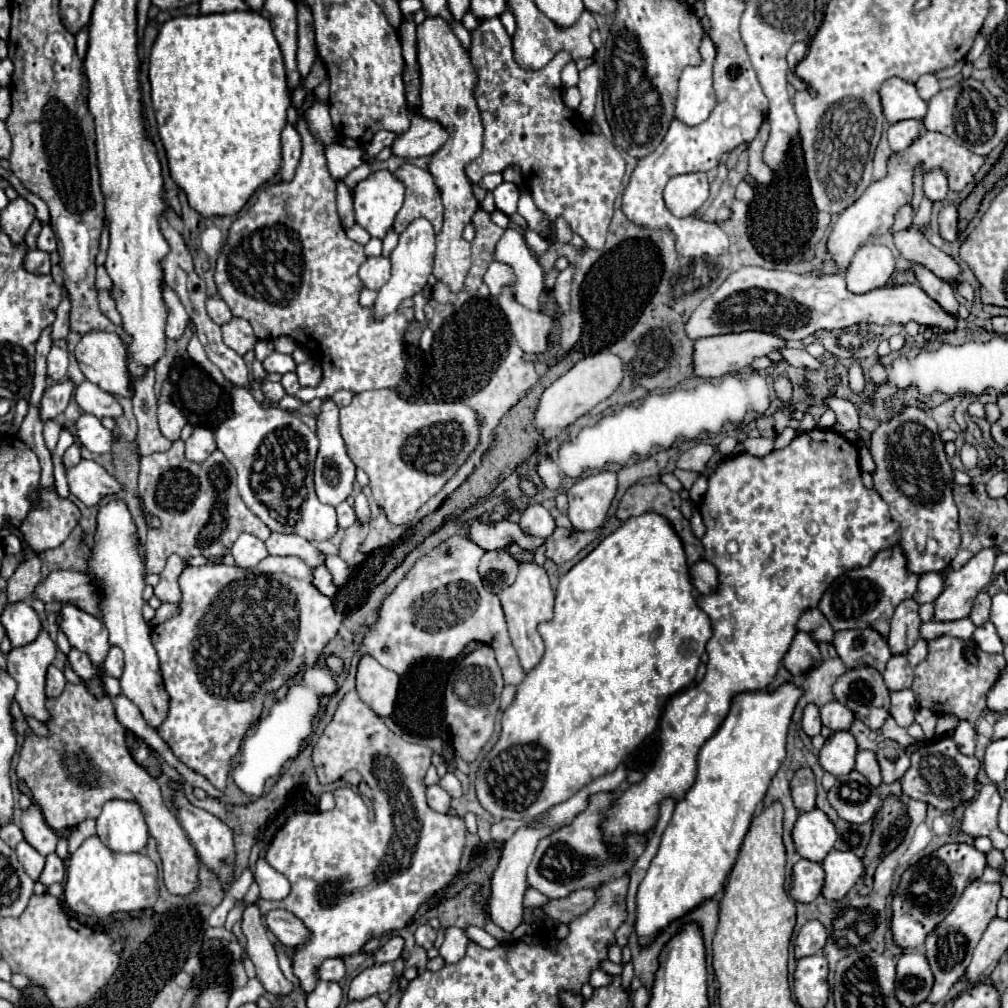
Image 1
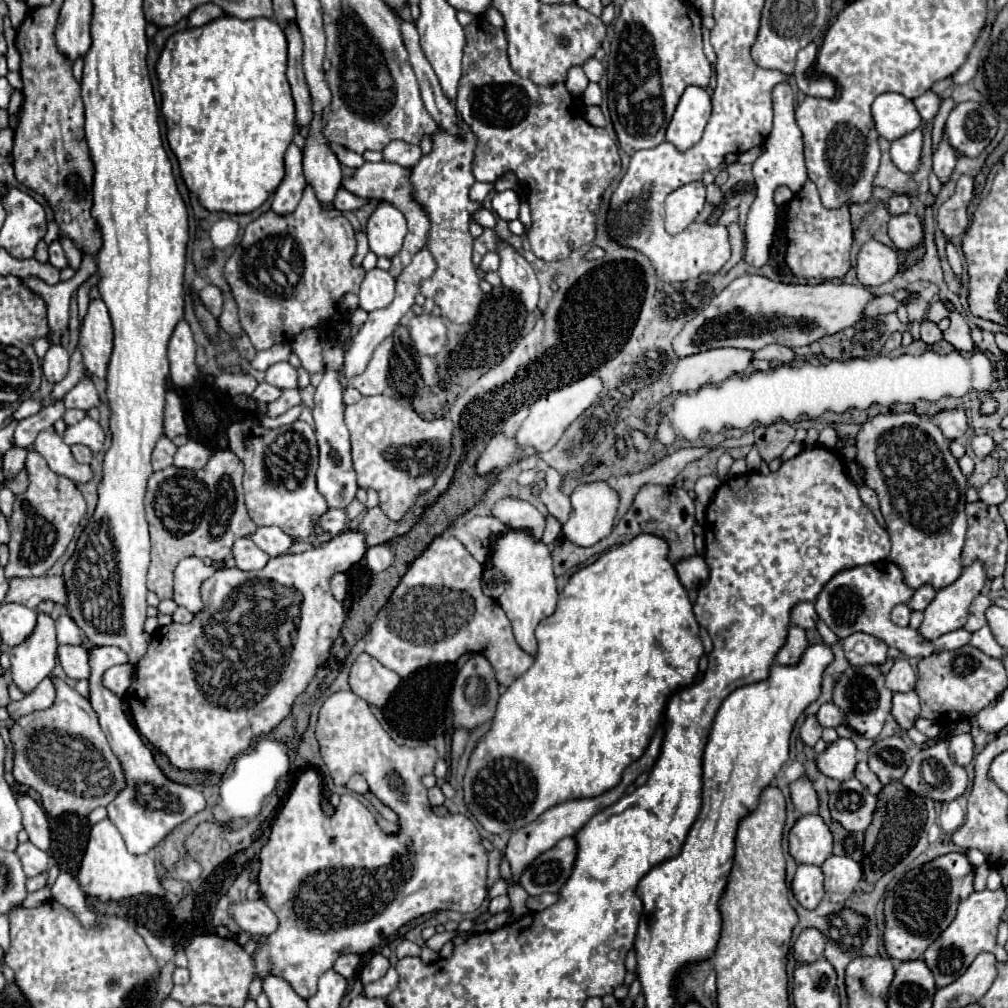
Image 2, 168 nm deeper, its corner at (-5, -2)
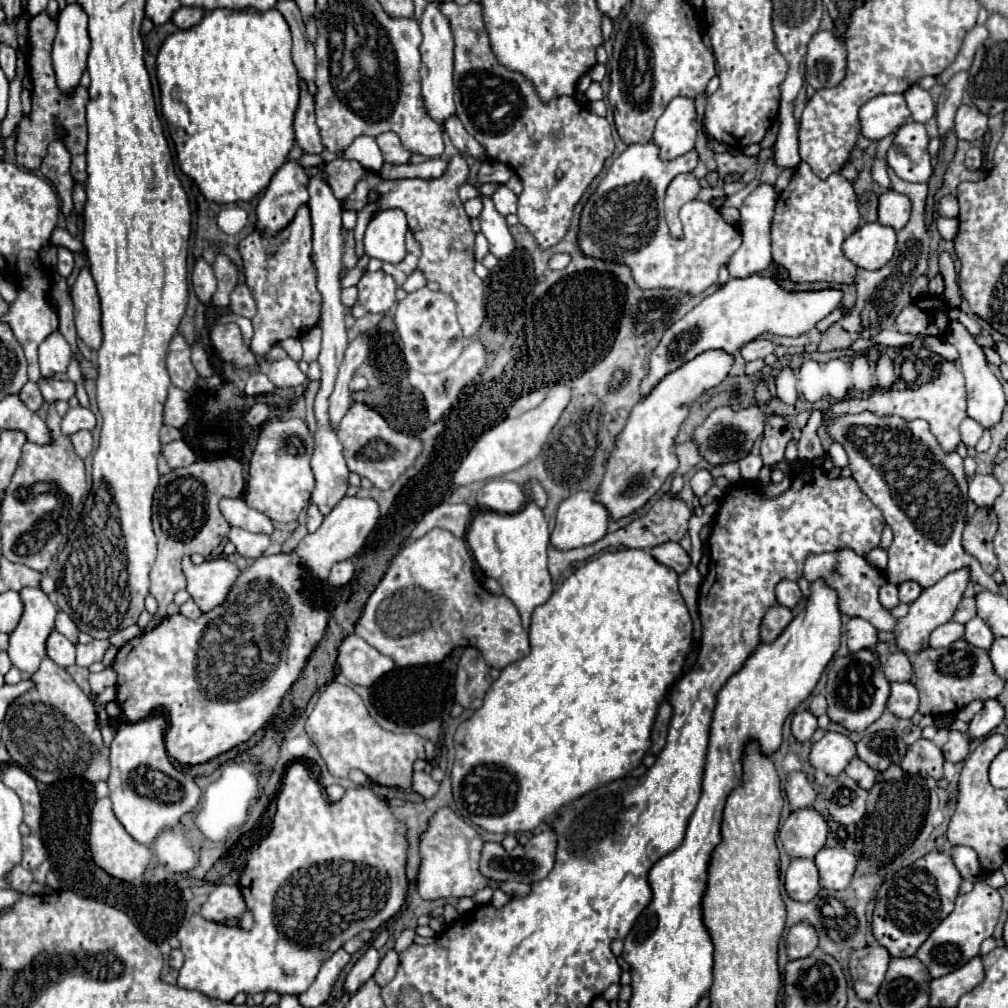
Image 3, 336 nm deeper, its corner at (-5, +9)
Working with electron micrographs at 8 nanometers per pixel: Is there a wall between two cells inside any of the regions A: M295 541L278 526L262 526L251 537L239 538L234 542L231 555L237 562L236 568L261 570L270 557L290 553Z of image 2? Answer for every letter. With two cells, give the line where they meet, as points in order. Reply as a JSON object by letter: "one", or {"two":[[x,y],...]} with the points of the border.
{"A":{"two":[[251,537],[260,548],[270,556]]}}

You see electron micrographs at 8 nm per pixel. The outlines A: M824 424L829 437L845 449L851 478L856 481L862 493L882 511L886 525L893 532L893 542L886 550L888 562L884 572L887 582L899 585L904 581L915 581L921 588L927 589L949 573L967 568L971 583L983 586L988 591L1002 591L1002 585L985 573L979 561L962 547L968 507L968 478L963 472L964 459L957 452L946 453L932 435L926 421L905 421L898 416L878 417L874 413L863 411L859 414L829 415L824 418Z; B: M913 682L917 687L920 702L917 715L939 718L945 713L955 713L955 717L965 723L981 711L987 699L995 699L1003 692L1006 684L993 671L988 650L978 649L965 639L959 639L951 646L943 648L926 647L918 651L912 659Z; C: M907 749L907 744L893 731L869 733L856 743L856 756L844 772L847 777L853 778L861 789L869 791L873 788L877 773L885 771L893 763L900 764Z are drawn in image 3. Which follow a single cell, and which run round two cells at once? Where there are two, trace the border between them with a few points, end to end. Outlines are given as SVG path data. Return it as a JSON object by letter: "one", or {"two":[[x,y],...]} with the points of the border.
{"A":"one","B":{"two":[[984,701],[975,698],[954,712]]},"C":{"two":[[856,756],[867,763],[877,772]]}}

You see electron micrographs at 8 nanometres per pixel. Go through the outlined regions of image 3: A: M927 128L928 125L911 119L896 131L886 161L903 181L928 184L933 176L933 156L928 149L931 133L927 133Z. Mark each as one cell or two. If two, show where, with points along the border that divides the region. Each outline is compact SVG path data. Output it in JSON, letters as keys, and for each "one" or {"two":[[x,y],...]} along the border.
{"A":"one"}

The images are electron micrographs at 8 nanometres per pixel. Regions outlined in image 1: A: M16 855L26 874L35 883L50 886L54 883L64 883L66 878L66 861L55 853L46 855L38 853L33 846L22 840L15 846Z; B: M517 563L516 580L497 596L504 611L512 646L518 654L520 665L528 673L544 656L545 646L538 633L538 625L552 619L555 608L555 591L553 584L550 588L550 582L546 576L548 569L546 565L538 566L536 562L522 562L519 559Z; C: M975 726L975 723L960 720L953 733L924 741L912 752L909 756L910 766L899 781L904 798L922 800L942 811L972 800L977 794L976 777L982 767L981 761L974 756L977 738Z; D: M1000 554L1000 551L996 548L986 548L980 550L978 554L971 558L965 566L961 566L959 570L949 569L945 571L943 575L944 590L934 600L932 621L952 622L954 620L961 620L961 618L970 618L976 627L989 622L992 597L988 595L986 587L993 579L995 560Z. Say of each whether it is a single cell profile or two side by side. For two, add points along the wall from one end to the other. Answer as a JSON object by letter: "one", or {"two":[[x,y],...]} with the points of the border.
{"A":{"two":[[45,857],[43,868],[35,881]]},"B":"one","C":{"two":[[950,734],[951,740],[962,753],[973,755]]},"D":{"two":[[985,590],[983,589],[973,600],[967,615],[968,617]]}}

